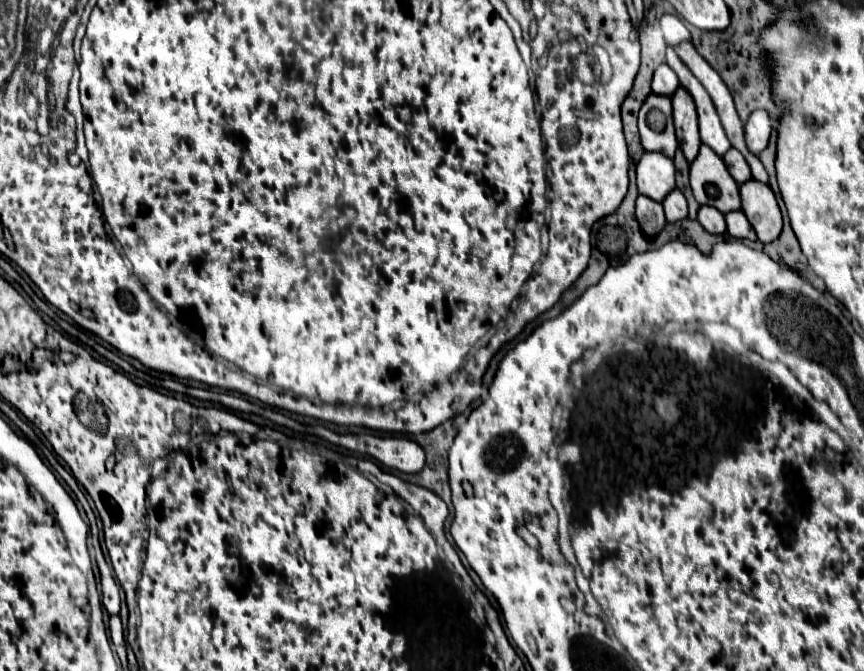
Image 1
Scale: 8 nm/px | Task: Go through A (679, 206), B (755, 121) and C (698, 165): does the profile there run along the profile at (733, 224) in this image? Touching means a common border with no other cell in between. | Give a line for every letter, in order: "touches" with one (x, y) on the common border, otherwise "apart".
A: apart
B: apart
C: touches (732, 211)

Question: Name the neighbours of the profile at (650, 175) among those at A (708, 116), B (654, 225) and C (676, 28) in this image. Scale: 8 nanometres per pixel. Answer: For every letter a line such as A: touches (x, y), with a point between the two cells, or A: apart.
A: apart
B: touches (650, 198)
C: apart

